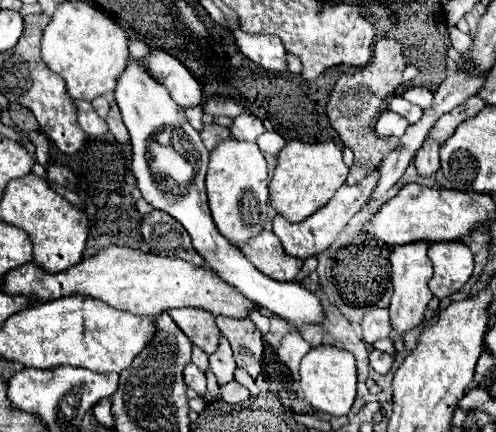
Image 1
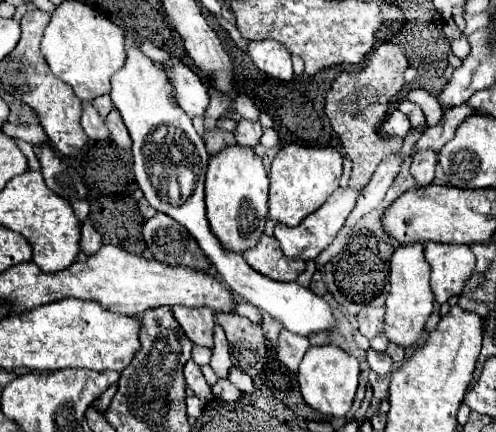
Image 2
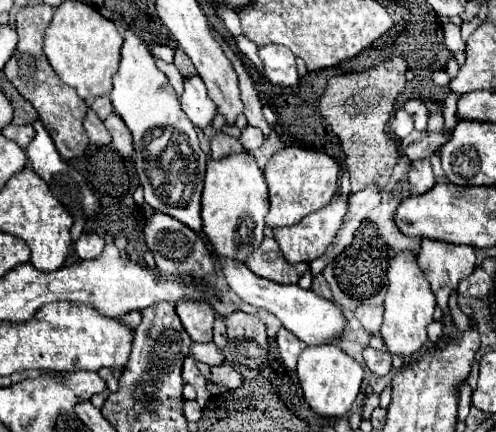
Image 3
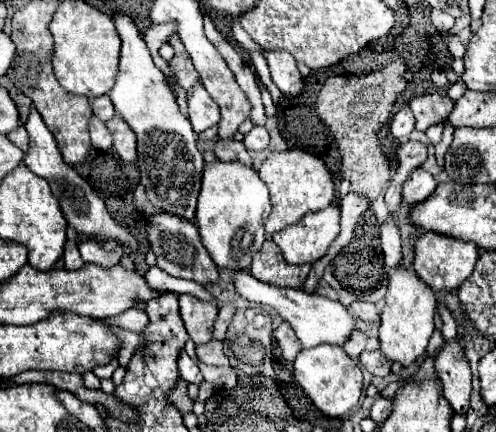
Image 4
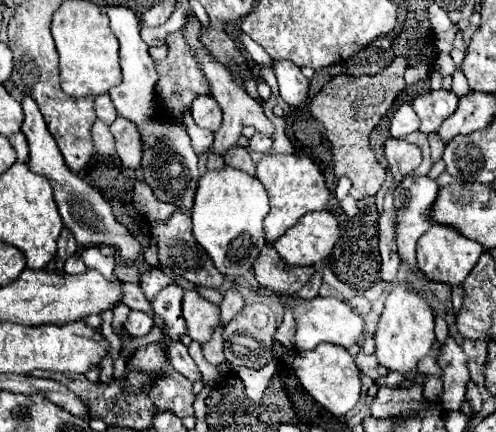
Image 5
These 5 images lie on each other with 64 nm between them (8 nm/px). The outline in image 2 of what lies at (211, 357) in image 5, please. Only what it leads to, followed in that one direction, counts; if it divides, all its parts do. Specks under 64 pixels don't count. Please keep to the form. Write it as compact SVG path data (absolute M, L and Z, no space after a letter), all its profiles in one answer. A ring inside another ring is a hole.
M193 345L192 360L198 364L198 366L204 366L210 362L210 356L212 356L212 350L204 348L204 346Z

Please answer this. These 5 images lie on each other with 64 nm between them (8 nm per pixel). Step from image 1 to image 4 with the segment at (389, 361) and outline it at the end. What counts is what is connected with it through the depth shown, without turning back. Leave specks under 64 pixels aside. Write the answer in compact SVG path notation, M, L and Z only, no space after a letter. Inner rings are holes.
M374 350L374 352L362 352L360 354L360 366L364 366L372 376L388 376L390 374L390 364L388 360L384 360L384 354L380 350Z

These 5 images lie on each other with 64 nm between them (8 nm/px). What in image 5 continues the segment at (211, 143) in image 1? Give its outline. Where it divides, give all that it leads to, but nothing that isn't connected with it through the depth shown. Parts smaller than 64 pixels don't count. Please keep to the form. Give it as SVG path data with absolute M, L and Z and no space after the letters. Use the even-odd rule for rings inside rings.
M242 146L230 148L230 150L224 154L224 160L226 160L228 166L238 168L238 170L254 176L254 168L256 168L256 166L254 166L254 162L252 162L252 158L250 158L250 154L248 154L246 148L242 148Z

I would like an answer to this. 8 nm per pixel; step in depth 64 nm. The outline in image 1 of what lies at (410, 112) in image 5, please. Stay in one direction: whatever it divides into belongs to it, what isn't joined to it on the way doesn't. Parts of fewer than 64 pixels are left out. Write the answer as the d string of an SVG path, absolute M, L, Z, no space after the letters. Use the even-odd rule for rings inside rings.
M384 110L380 120L376 122L376 134L378 136L404 136L408 128L408 120L404 120L404 116L392 112L392 110Z

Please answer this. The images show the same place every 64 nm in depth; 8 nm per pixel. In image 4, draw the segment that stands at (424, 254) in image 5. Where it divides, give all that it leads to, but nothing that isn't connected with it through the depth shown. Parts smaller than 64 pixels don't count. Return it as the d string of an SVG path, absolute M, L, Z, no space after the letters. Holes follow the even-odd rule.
M424 232L416 242L414 268L426 284L430 284L436 290L450 292L452 288L458 288L472 274L478 258L480 258L480 248L476 244L456 240L452 236L436 234L436 232Z

